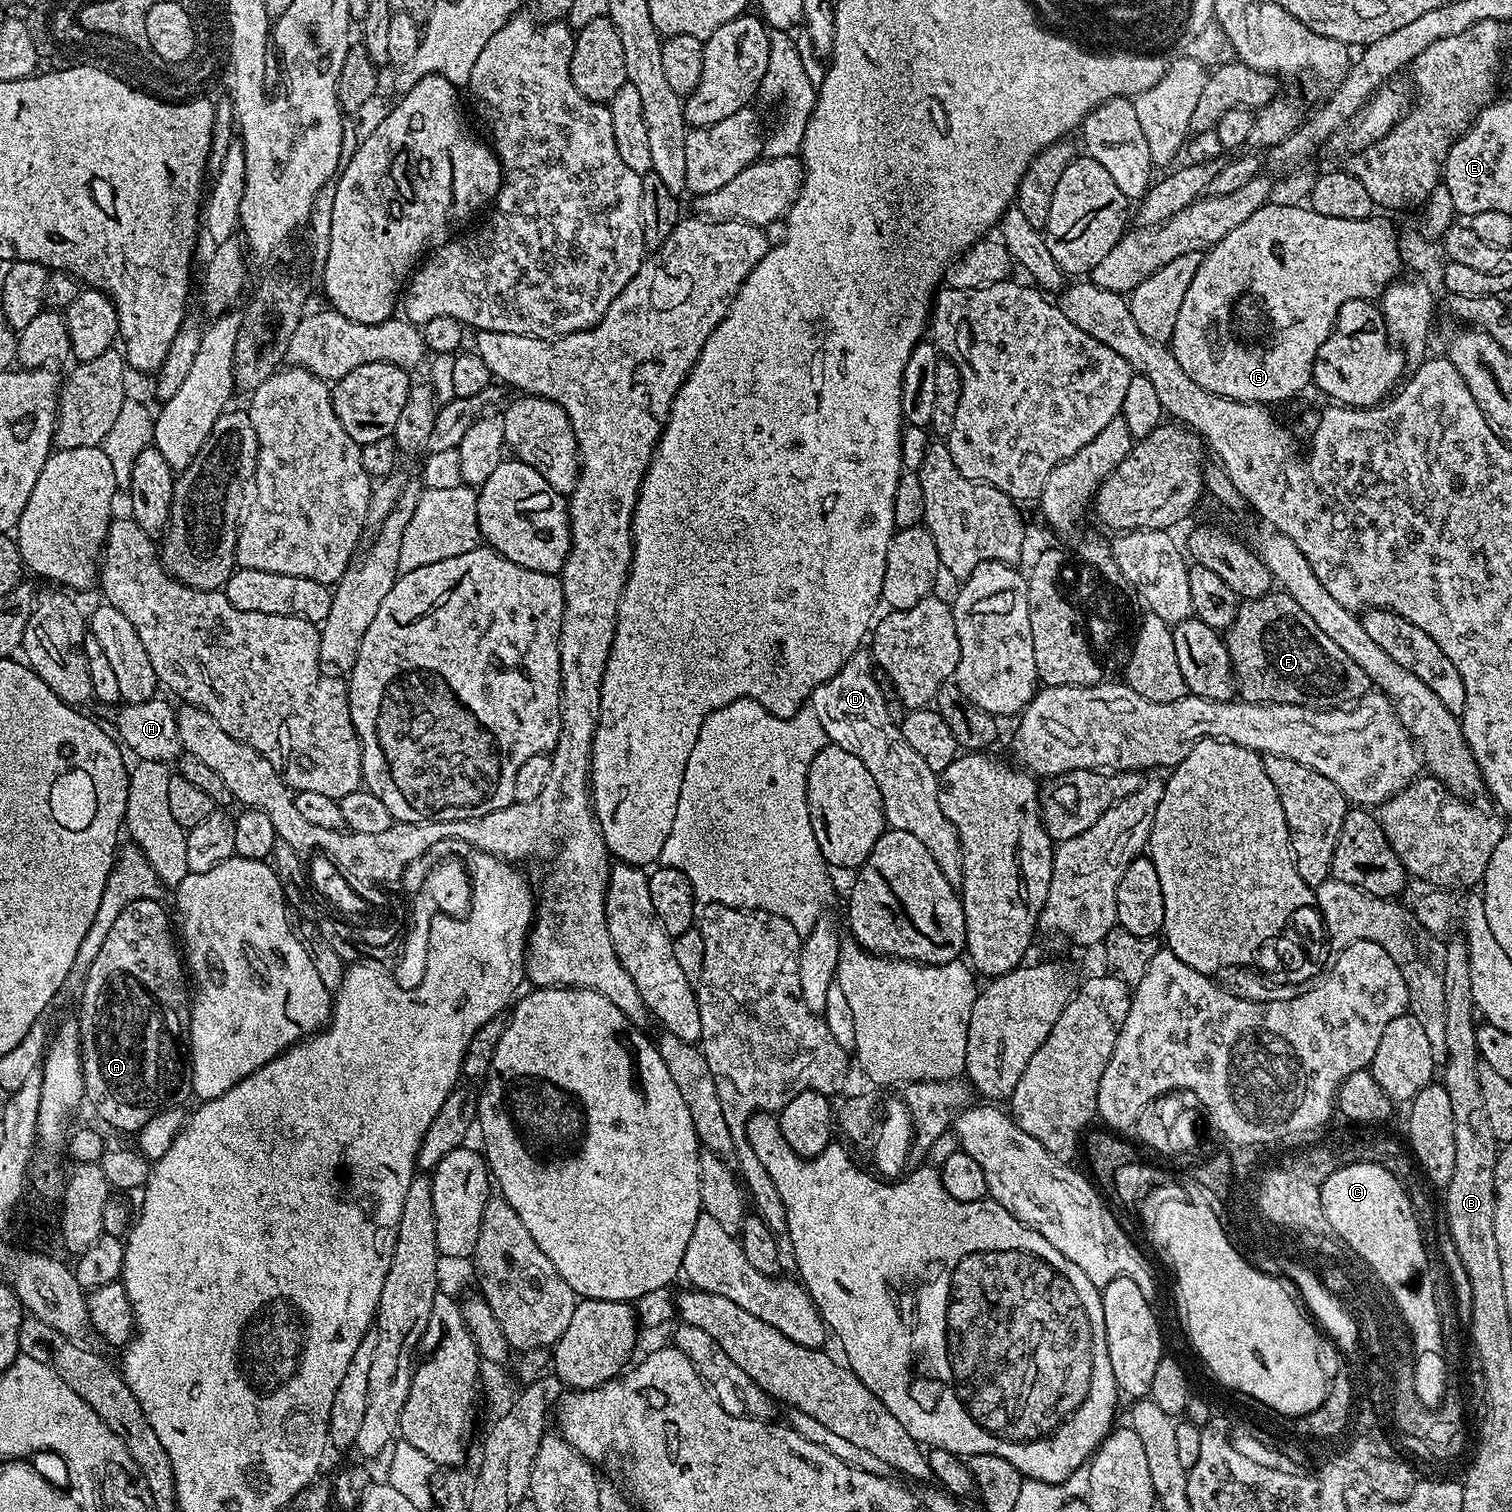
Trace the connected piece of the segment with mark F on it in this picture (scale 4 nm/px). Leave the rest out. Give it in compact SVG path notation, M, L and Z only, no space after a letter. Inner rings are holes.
M1273 590L1256 600L1246 600L1241 603L1236 612L1234 622L1223 633L1224 645L1230 654L1232 663L1232 675L1234 677L1234 688L1239 699L1249 700L1252 704L1306 704L1311 705L1312 700L1321 692L1324 695L1323 703L1328 706L1348 706L1366 695L1373 687L1372 679L1338 646L1290 598L1290 594L1283 590Z

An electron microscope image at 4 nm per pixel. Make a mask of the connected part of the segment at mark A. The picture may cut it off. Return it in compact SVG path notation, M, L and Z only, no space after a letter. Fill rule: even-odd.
M139 900L130 902L118 918L110 926L110 934L106 934L106 942L102 942L102 950L94 954L94 962L90 962L88 973L82 981L80 992L80 1061L82 1062L82 1082L84 1083L84 1099L92 1108L109 1124L108 1128L120 1134L139 1133L141 1128L158 1114L167 1108L183 1105L184 1099L190 1096L190 1061L188 1059L188 1041L186 1039L186 1025L188 1022L188 1010L190 1007L190 980L186 975L186 964L182 959L181 949L178 947L177 937L174 935L174 920L163 908L160 900Z

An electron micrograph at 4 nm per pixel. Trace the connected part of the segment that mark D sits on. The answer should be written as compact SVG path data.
M864 650L855 652L834 678L812 691L810 707L818 714L818 722L822 722L822 730L826 730L829 741L859 758L862 766L870 770L874 782L878 782L887 827L914 834L914 838L934 854L934 862L938 862L942 874L946 874L952 885L959 886L962 882L960 839L956 837L954 826L942 814L942 806L938 806L938 774L910 750L910 742L906 742L900 732L899 723L892 720L886 710L886 692L880 689L875 675L871 655Z

